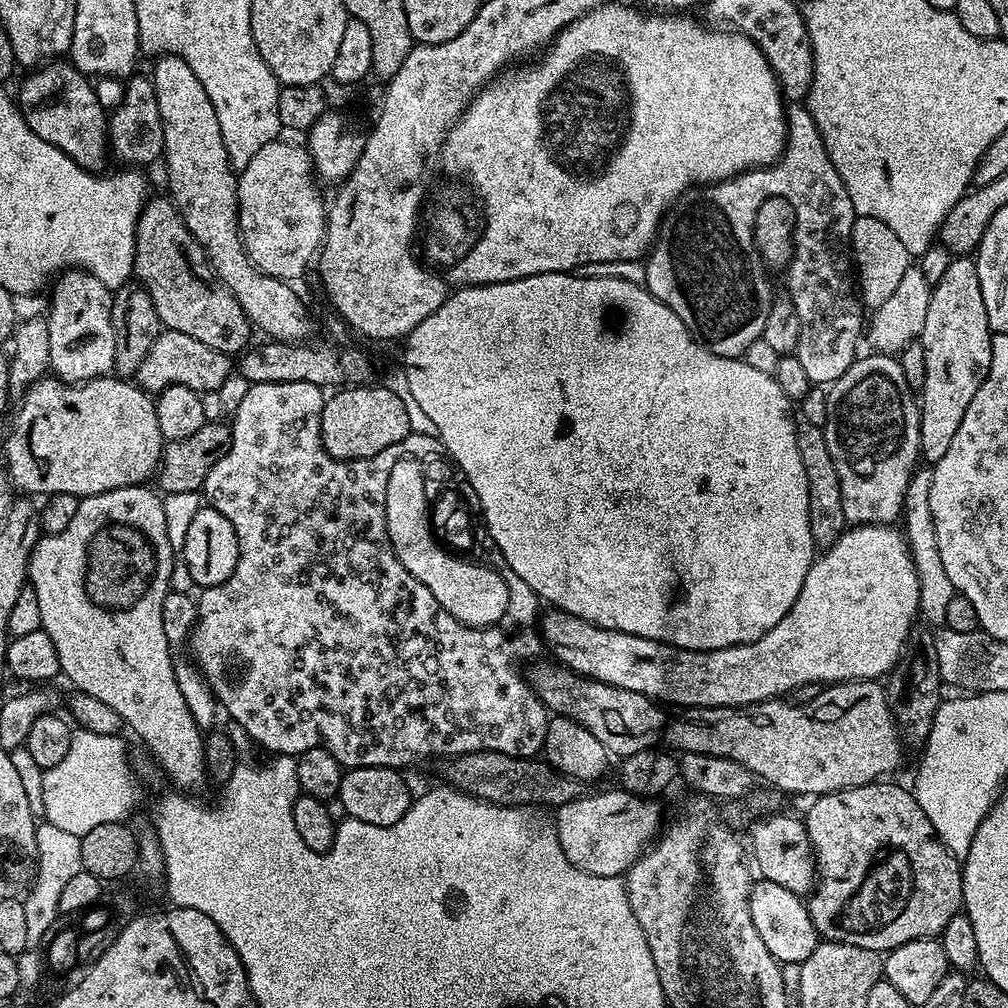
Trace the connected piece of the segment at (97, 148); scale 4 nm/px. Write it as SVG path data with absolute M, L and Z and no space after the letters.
M49 62L27 75L20 84L20 93L14 96L22 118L26 118L26 126L30 126L42 142L58 146L58 150L78 166L100 170L96 168L102 167L104 159L110 156L108 116L98 102L93 81L68 62Z

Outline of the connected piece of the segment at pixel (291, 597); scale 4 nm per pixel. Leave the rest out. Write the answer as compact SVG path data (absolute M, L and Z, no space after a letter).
M303 380L302 382L270 382L269 384L254 384L249 387L248 393L242 399L242 404L238 406L236 412L231 417L230 427L232 441L229 442L229 448L226 450L224 457L209 472L209 476L205 478L202 487L202 496L205 501L213 508L218 510L218 514L222 514L222 518L226 518L230 522L230 526L234 526L234 534L238 538L238 560L234 566L234 572L230 574L230 578L226 578L226 582L222 582L213 588L205 588L199 594L200 598L196 603L196 623L191 631L190 643L192 642L192 656L196 668L203 673L203 679L207 681L209 687L216 684L216 664L220 664L220 656L228 656L228 652L236 652L236 648L240 648L240 656L244 656L244 660L248 660L248 676L244 676L244 684L240 684L240 688L236 688L236 692L224 692L224 698L219 702L224 709L228 711L228 716L253 740L256 744L261 744L266 751L272 752L268 754L279 754L281 757L299 758L302 753L311 748L324 748L330 754L334 754L334 758L345 769L349 768L394 768L397 770L405 770L411 764L420 764L423 760L428 760L431 756L444 756L443 758L451 758L454 756L465 756L471 752L501 752L502 754L510 754L511 756L527 756L535 757L537 753L544 747L544 739L546 738L546 730L550 713L544 704L537 698L532 685L528 683L525 673L520 672L520 660L528 660L532 662L537 659L536 656L542 652L542 637L537 631L538 624L532 620L532 600L528 600L528 616L520 616L519 624L524 624L524 632L513 629L510 634L503 630L500 626L487 628L469 628L462 622L455 620L450 613L443 609L443 606L435 600L434 595L418 580L410 574L406 567L402 566L402 562L395 556L395 552L391 546L391 540L387 536L387 520L386 520L386 484L390 475L390 470L394 464L404 457L425 458L424 456L441 455L442 445L439 436L427 437L423 434L409 432L408 437L400 444L394 446L386 446L386 450L382 450L382 454L374 454L374 458L362 458L361 460L335 460L327 450L322 446L322 406L326 399L325 389L319 388L316 384L311 384Z

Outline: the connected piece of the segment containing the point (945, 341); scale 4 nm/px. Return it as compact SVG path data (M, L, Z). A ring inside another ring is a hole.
M971 255L956 256L946 266L946 274L932 285L926 326L919 343L926 354L926 378L918 392L920 402L920 454L929 465L946 454L962 417L970 407L978 386L990 370L990 346L994 333L982 302L976 261ZM924 388L924 389L923 389ZM928 459L928 460L927 460Z

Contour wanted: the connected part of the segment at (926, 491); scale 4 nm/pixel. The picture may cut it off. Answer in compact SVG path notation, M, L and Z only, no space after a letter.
M920 466L912 473L908 489L904 495L902 531L907 539L908 549L918 574L919 615L928 624L943 626L946 622L946 605L950 603L950 598L954 598L958 593L950 582L950 577L947 576L945 568L942 567L942 558L938 554L938 534L934 534L934 514L930 514L931 481L931 467Z

